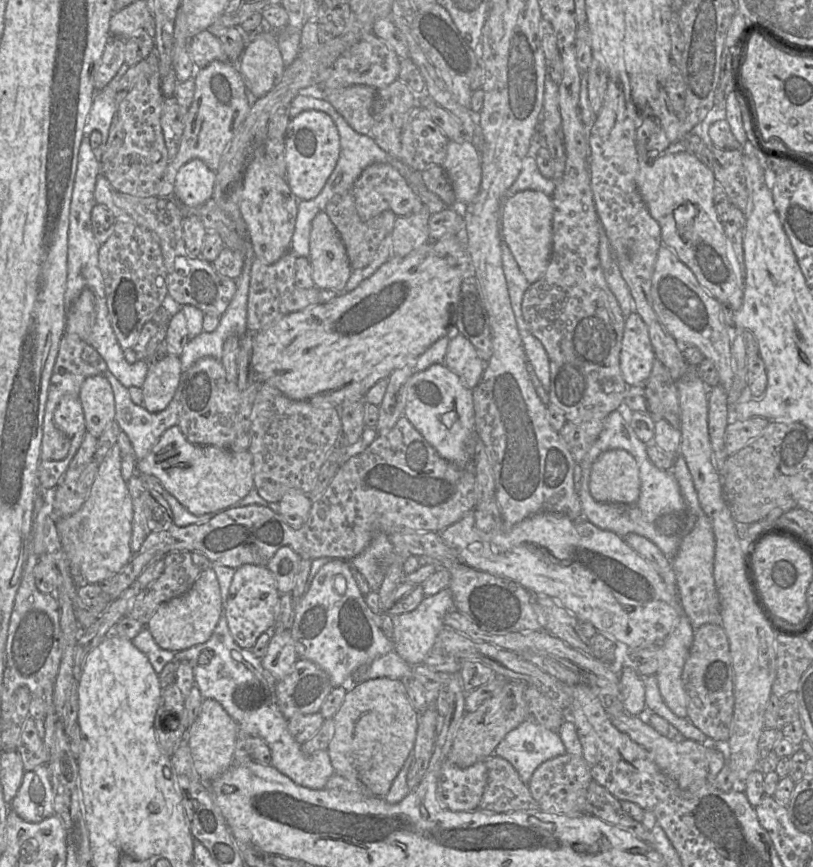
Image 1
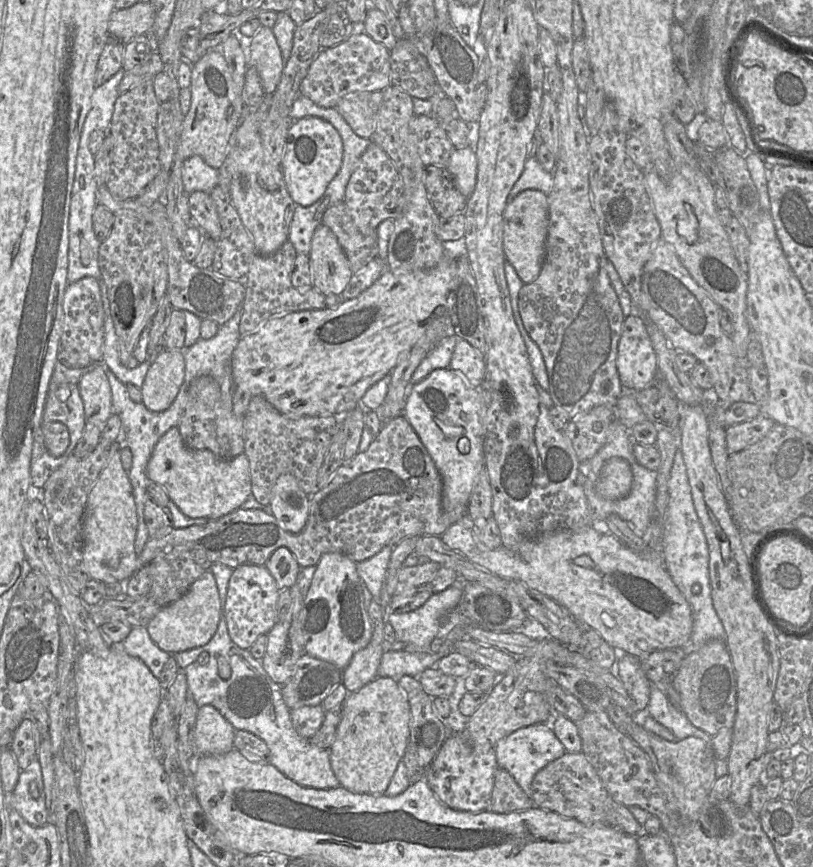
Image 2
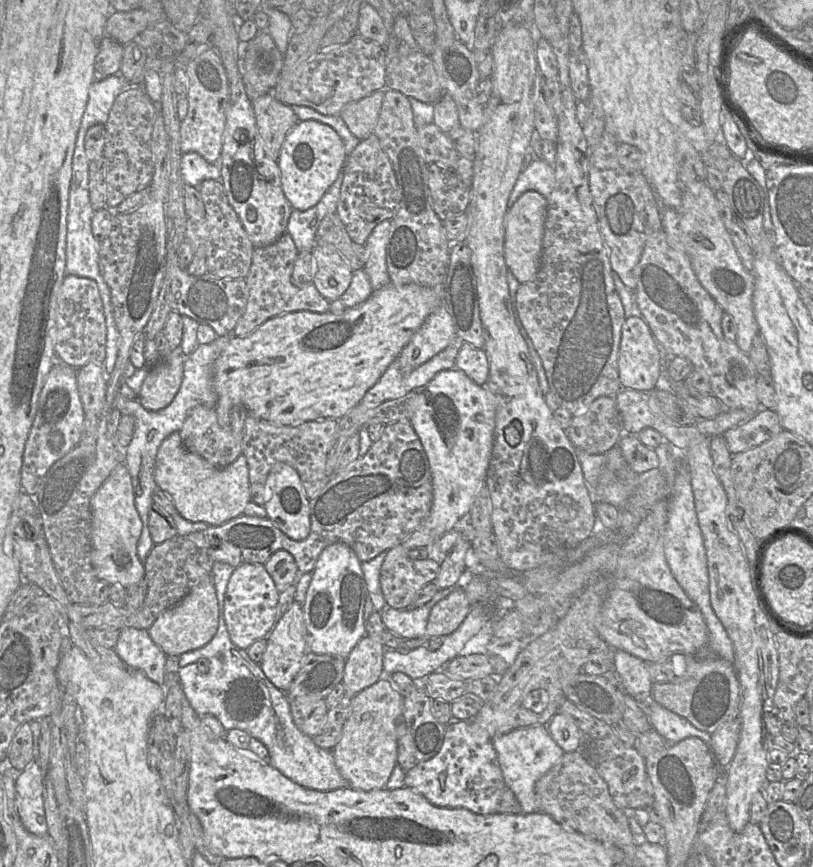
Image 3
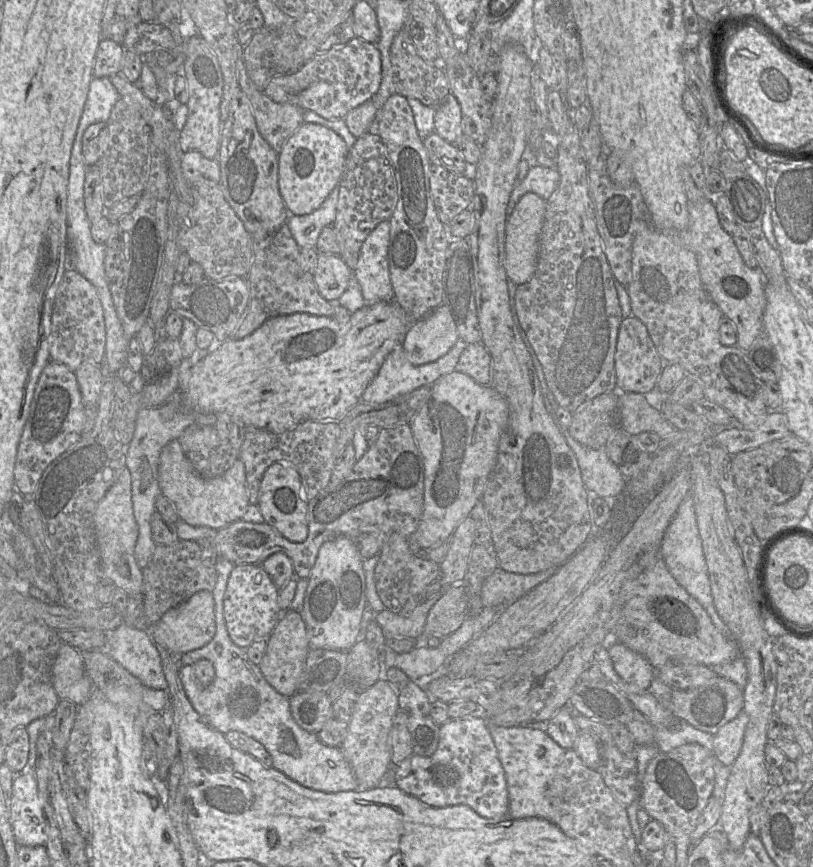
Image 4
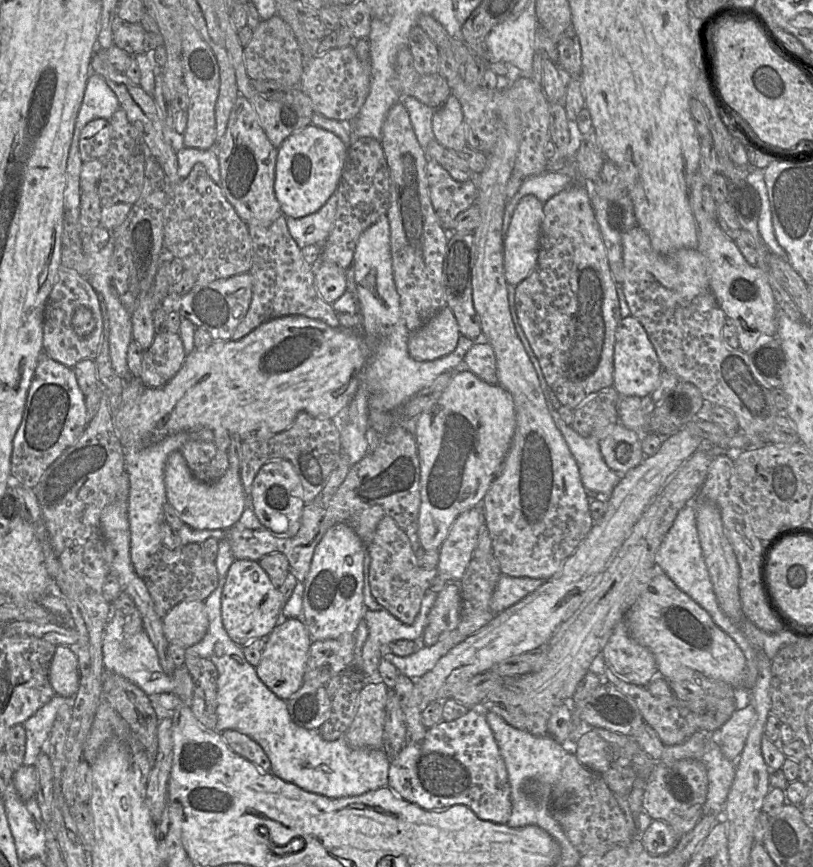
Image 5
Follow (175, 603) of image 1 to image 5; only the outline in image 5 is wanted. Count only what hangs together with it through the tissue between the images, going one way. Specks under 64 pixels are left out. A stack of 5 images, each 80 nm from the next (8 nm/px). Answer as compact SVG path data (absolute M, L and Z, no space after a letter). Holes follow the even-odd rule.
M183 600L162 618L163 632L169 643L188 648L206 635L209 620L204 601Z

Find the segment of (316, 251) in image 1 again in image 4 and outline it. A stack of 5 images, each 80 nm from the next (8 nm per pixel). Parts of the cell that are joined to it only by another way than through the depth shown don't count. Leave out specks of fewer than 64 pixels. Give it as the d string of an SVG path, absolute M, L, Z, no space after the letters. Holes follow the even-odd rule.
M319 253L312 275L319 294L335 305L348 288L353 271L341 257Z

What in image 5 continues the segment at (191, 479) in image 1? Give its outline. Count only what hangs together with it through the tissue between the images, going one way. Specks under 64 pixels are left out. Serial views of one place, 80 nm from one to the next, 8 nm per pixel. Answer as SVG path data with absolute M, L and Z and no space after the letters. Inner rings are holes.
M180 451L169 454L165 464L164 482L168 503L173 506L180 519L194 529L229 529L238 522L249 505L240 470L228 468L215 483L203 483L193 476Z

